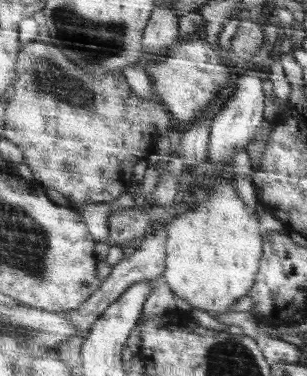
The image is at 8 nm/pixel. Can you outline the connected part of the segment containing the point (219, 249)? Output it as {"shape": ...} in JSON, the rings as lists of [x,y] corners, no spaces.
{"shape":[[[216,177],[215,187],[211,187],[209,193],[208,201],[198,202],[196,208],[179,214],[168,225],[168,268],[163,278],[171,284],[177,297],[184,297],[196,309],[215,315],[229,311],[241,297],[250,295],[258,282],[264,251],[260,217],[241,199],[235,185],[227,183],[223,177]]]}

